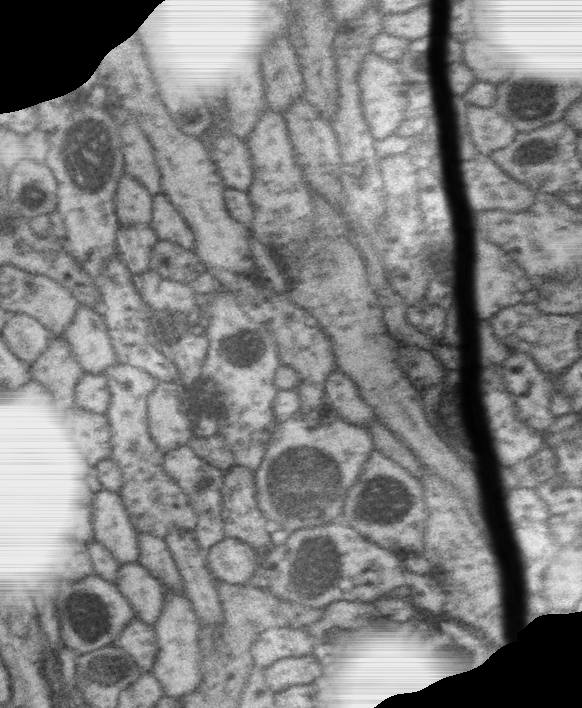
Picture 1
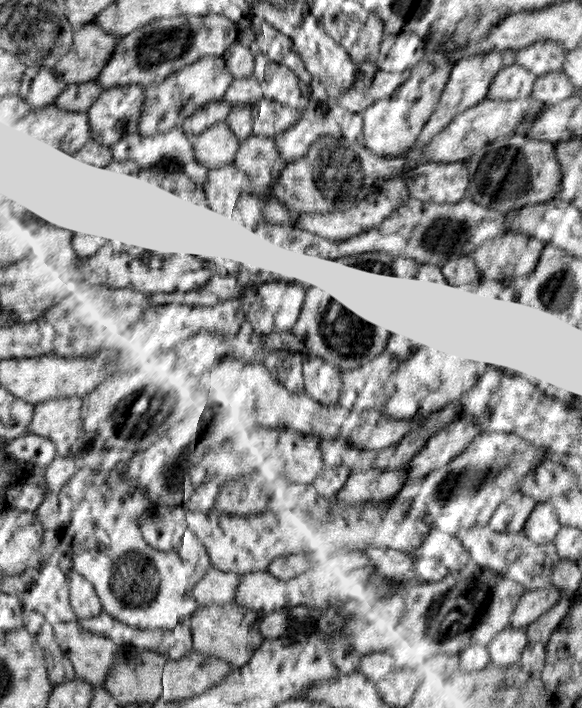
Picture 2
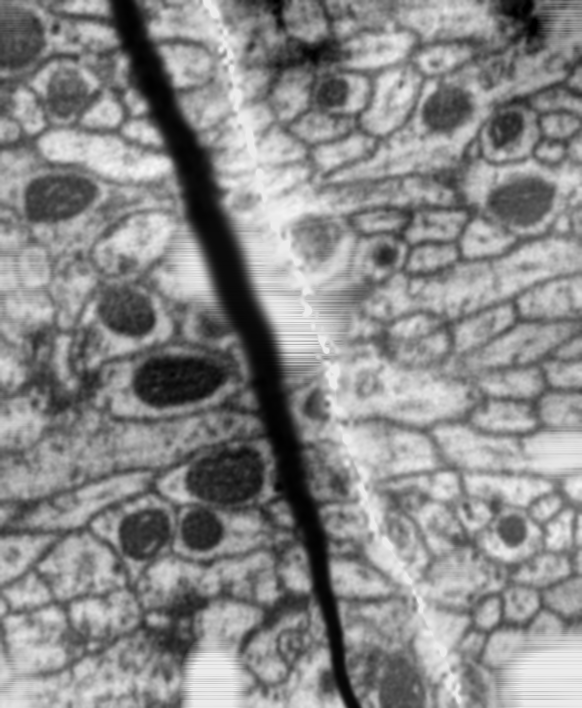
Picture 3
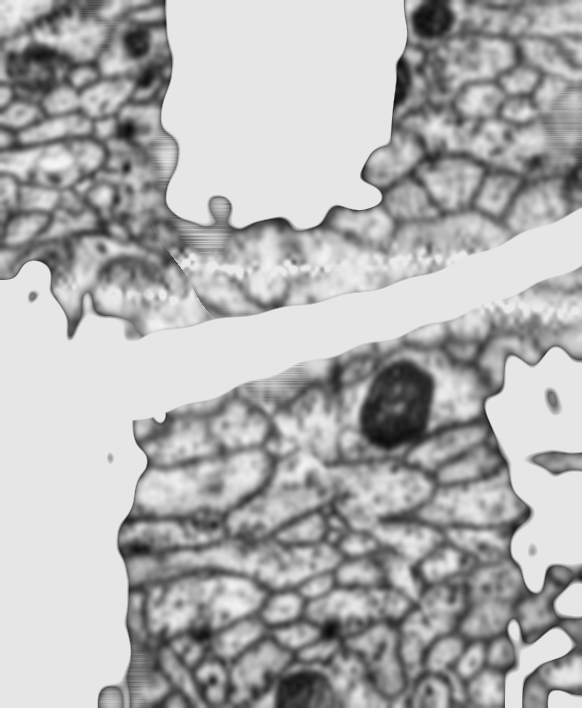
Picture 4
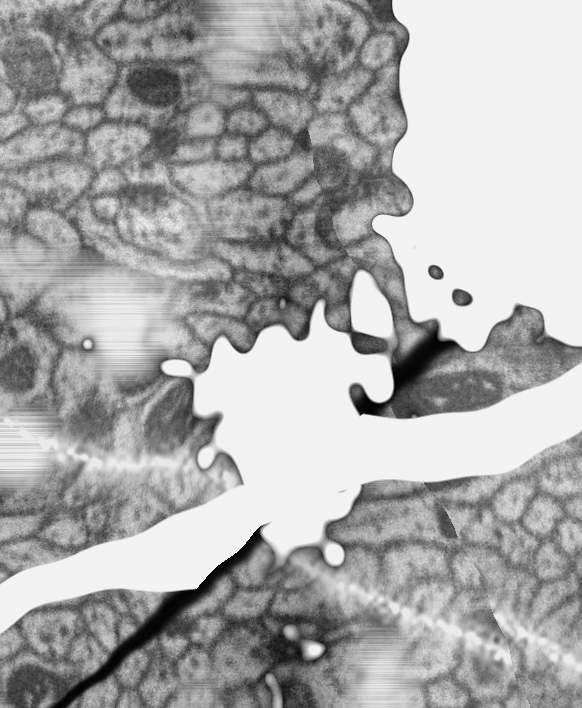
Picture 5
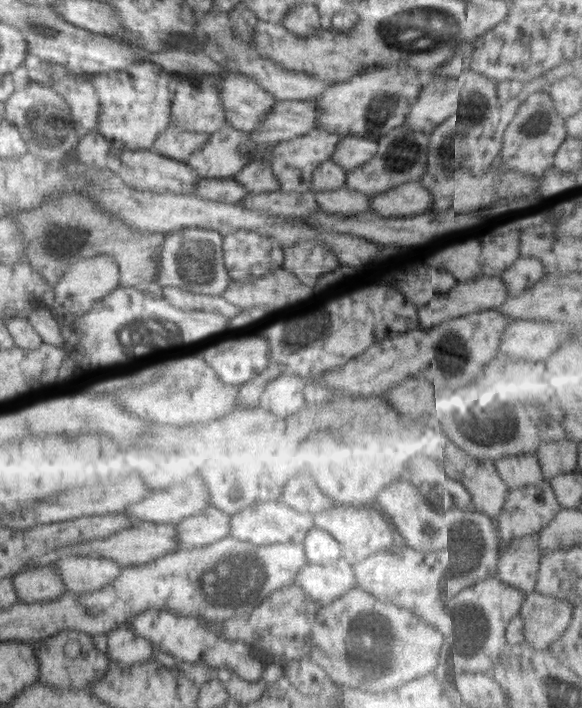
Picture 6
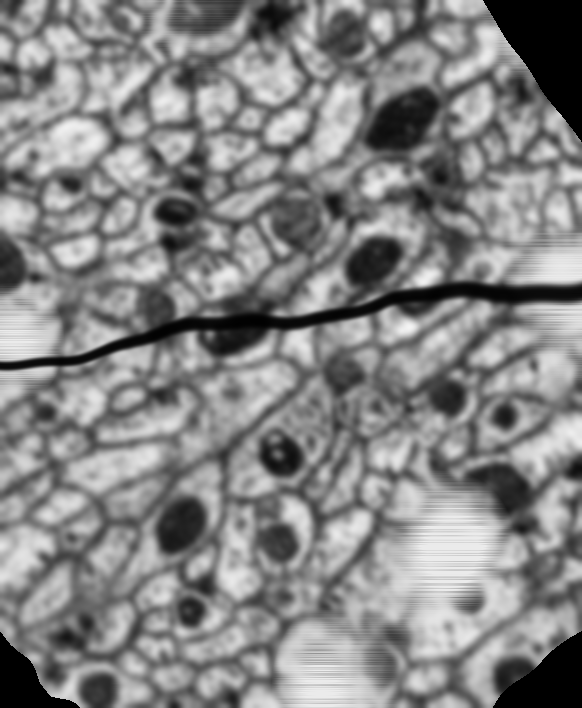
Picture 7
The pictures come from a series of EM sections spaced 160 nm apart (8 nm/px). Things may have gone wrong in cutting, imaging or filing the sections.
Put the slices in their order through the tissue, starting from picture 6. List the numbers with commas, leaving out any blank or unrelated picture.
6, 7, 3, 1, 4, 5, 2

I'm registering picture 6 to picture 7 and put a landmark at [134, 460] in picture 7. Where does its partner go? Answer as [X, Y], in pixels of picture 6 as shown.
[467, 337]

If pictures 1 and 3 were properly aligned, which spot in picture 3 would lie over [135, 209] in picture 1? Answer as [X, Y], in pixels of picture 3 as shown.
[451, 228]

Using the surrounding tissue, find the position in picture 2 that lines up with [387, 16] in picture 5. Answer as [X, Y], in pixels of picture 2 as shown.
[408, 22]

